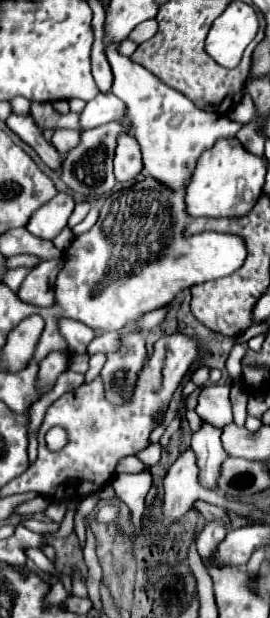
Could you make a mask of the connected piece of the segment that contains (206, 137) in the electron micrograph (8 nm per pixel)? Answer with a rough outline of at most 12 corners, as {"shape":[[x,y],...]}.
{"shape":[[105,46],[143,174],[181,186],[239,122]]}

